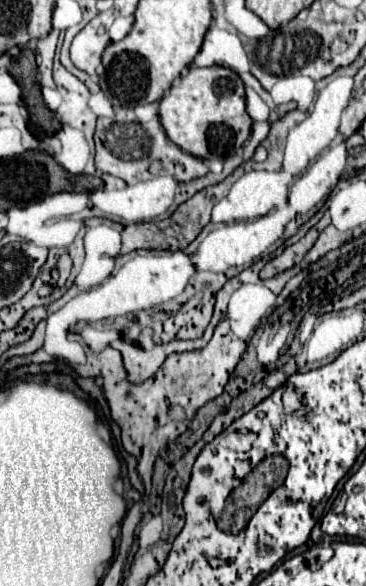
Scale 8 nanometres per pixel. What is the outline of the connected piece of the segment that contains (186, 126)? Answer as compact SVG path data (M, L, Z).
M225 66L189 68L189 72L165 92L159 102L159 120L181 150L201 158L227 158L235 154L251 134L251 118L245 112L243 80Z

